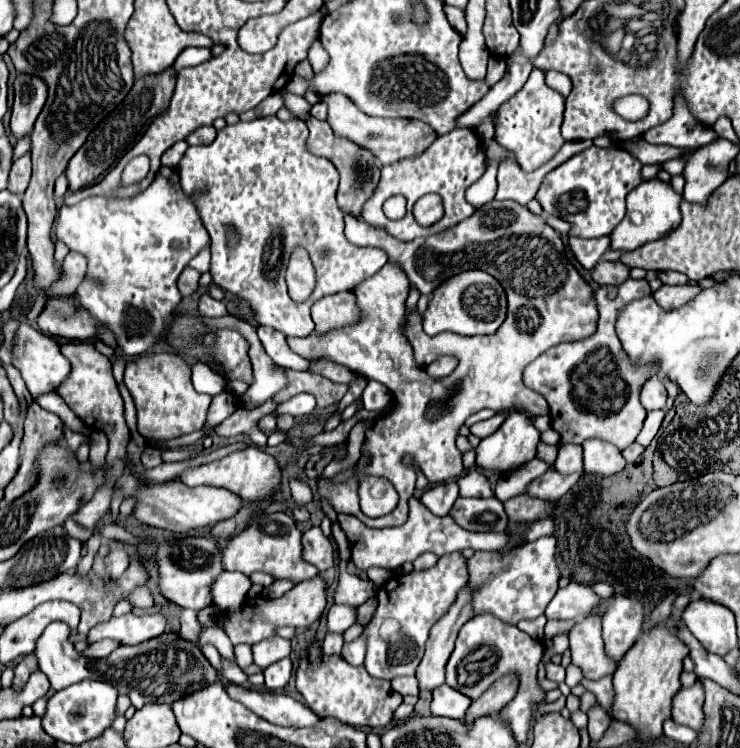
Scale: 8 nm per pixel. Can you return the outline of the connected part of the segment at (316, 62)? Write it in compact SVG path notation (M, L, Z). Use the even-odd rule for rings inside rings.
M312 44L308 50L308 60L314 72L320 72L328 64L328 52L322 48L322 44Z

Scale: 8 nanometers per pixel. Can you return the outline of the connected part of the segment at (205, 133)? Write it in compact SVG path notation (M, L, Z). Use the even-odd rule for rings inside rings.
M200 126L198 130L194 130L188 138L186 138L186 142L190 144L190 146L195 145L208 145L215 139L217 134L216 129L210 126Z

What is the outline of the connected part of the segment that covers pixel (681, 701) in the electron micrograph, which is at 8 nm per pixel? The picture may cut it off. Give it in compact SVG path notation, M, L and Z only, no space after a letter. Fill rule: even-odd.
M700 682L692 688L682 688L672 702L672 720L700 732L704 728L704 692Z

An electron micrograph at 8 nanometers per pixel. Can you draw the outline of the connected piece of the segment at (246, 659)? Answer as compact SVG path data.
M239 644L234 647L236 662L241 669L245 669L253 664L253 655L251 647L246 644Z

